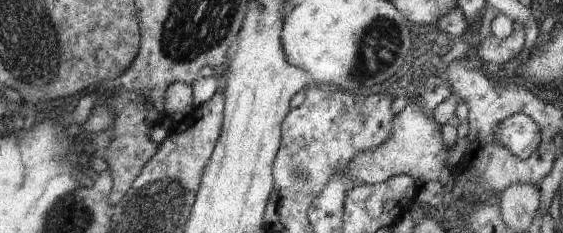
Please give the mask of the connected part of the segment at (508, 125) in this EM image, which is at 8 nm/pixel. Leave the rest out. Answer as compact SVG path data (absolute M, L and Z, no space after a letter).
M524 113L513 114L500 122L494 130L494 136L504 148L520 159L527 159L541 142L537 118Z

